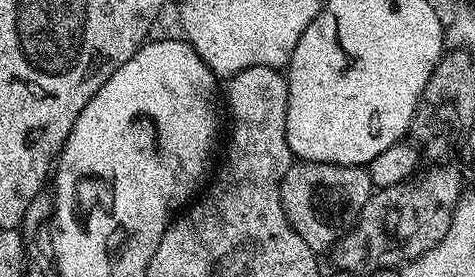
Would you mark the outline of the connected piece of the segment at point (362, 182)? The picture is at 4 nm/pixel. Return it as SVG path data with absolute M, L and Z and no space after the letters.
M297 160L289 167L287 174L281 179L281 201L283 202L283 214L287 214L287 222L311 246L311 250L318 254L328 253L333 245L353 227L361 217L361 211L367 202L373 197L375 189L369 169L365 166L352 168L342 164L328 164L327 162L311 162L310 160Z

